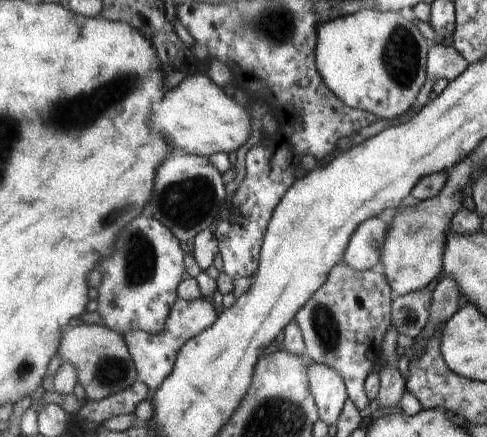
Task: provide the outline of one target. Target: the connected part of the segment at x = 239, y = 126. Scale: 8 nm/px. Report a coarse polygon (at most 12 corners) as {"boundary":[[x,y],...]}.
{"boundary":[[198,72],[154,104],[174,151],[209,157],[248,141],[246,106]]}

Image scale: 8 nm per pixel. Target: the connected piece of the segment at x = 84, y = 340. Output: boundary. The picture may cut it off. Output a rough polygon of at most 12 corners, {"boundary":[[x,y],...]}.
{"boundary":[[66,325],[61,360],[74,364],[86,400],[138,380],[123,335]]}

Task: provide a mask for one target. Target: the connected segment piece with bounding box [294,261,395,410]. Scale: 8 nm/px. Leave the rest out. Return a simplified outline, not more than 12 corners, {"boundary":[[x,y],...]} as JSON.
{"boundary":[[336,264],[298,310],[302,354],[358,410],[395,297],[378,268]]}

